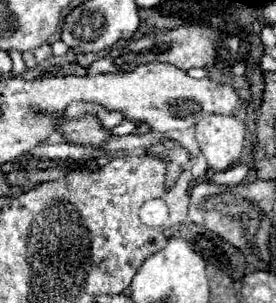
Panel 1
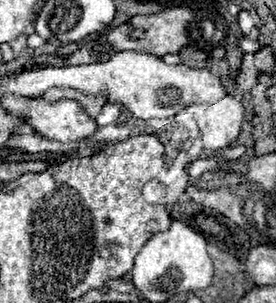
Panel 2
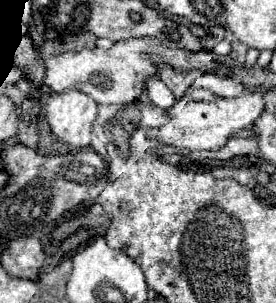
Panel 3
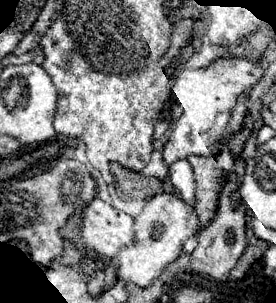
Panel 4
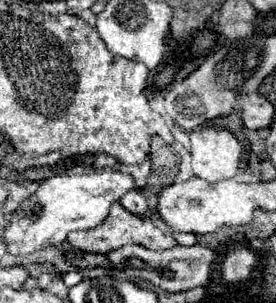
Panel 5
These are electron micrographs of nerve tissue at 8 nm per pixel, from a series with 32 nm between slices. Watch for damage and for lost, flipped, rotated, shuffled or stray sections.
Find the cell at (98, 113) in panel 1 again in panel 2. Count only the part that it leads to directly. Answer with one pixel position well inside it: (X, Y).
(91, 106)

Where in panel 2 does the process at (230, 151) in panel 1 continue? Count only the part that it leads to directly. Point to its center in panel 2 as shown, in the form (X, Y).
(220, 117)

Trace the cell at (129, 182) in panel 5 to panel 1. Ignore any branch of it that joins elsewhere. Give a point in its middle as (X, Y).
(86, 132)

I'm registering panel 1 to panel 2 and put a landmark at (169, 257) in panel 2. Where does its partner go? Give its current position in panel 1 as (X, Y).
(166, 278)

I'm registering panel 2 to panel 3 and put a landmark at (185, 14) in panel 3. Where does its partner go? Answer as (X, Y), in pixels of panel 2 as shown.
(87, 30)

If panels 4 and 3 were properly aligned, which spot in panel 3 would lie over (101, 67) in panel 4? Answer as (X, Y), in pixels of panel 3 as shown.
(183, 243)

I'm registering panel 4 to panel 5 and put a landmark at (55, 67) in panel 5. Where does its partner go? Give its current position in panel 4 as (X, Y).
(94, 46)

